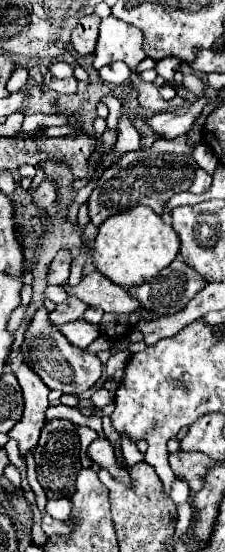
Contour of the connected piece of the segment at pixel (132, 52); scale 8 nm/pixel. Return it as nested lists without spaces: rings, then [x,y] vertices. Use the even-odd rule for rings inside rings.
[[[115,17],[101,19],[93,67],[101,69],[113,61],[125,61],[131,69],[135,69],[145,59],[141,43],[143,33],[139,33],[133,25],[127,25]]]

